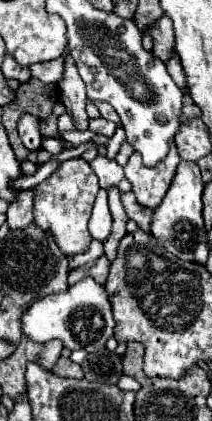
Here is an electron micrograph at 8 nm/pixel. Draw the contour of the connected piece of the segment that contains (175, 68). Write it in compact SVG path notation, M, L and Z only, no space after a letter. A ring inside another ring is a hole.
M174 55L174 57L168 61L166 67L170 69L170 75L174 75L174 81L178 81L178 85L182 85L182 91L186 91L186 79L184 79L182 65L180 65L180 61L178 61L178 55Z

